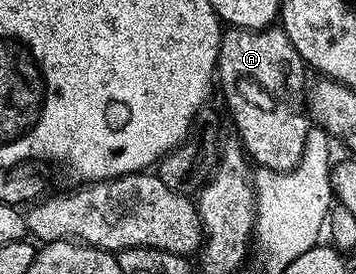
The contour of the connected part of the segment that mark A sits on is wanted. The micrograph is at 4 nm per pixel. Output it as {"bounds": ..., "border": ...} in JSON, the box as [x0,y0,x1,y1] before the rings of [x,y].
{"bounds":[216,27,312,171],"border":[[[281,27],[265,29],[235,29],[227,28],[222,34],[220,51],[218,52],[218,67],[216,70],[216,85],[226,99],[230,108],[230,117],[238,131],[237,140],[246,151],[246,156],[255,166],[272,171],[288,171],[300,163],[300,155],[304,155],[304,143],[312,122],[304,108],[303,90],[307,88],[307,66],[302,56],[292,47],[292,39]]]}

